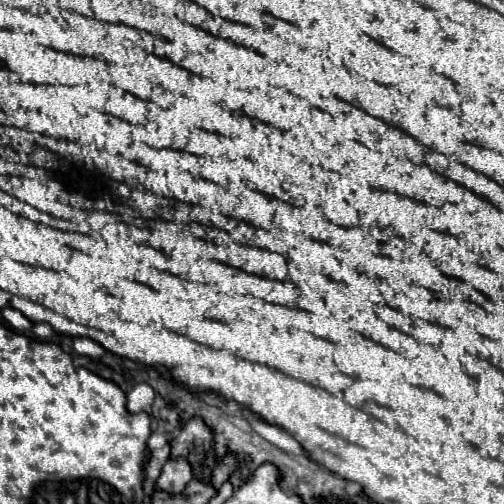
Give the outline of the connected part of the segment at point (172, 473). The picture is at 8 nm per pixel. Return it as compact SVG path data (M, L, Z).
M168 459L156 481L156 487L160 491L168 491L168 493L182 493L190 481L192 481L192 469L190 469L188 461L186 459Z

